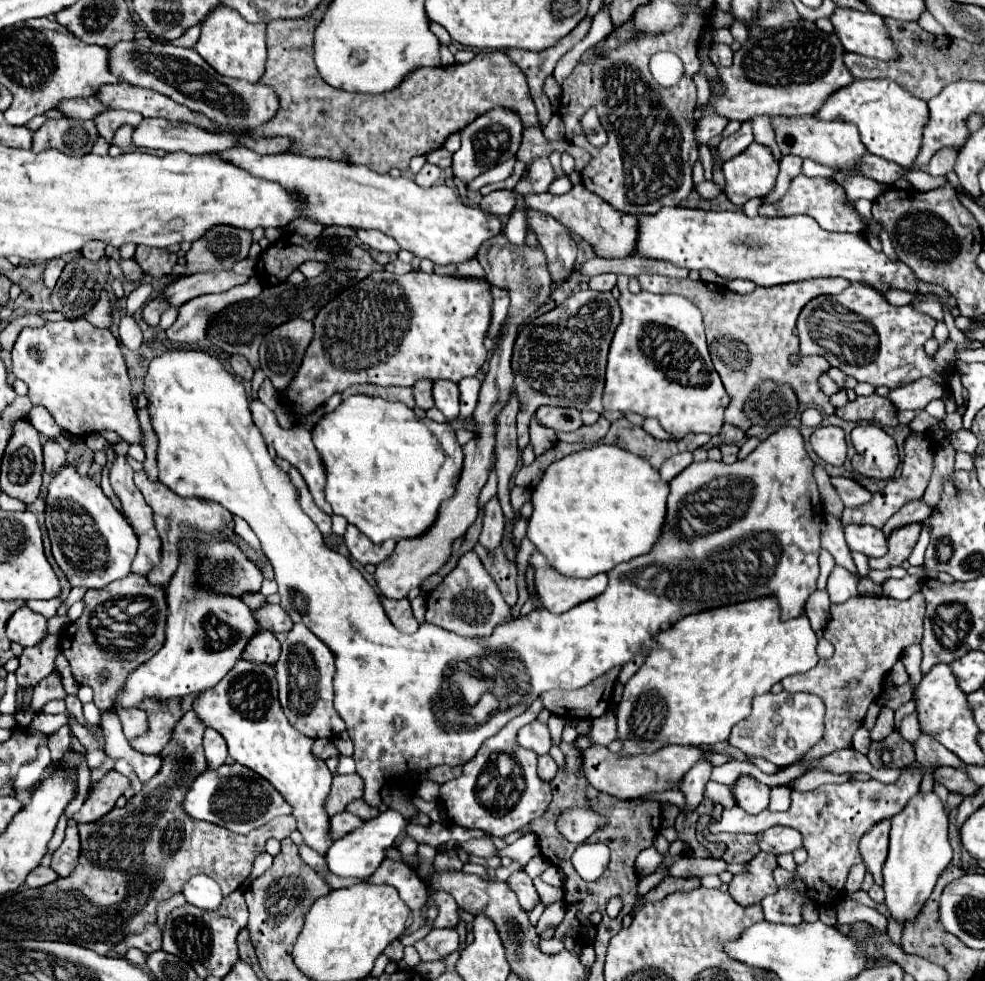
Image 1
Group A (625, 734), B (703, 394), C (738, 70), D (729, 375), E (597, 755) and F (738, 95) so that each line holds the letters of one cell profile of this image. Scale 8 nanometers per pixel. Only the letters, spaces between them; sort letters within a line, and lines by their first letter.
A
B
C F
D
E

